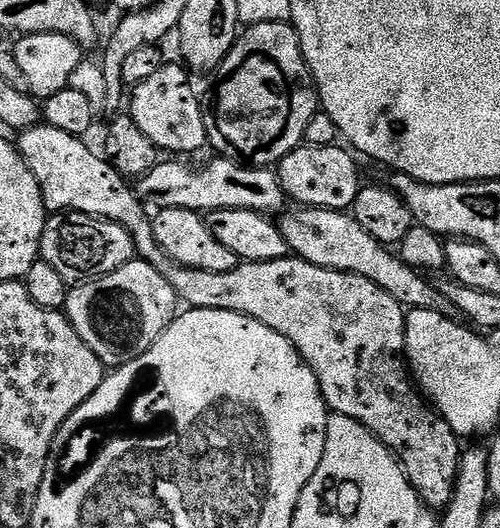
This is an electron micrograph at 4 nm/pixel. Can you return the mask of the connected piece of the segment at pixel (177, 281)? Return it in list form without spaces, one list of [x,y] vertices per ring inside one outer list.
[[[46,124],[30,126],[18,135],[19,154],[25,160],[29,172],[33,172],[48,211],[88,214],[121,224],[121,228],[125,228],[133,240],[136,255],[153,268],[157,268],[157,272],[161,272],[165,280],[169,280],[169,284],[175,289],[176,299],[184,307],[225,312],[235,310],[265,324],[265,328],[281,332],[281,336],[285,336],[285,340],[289,340],[289,344],[297,348],[305,364],[309,364],[313,376],[317,376],[317,384],[327,402],[328,411],[349,416],[369,428],[369,432],[381,439],[398,458],[413,488],[421,491],[423,503],[435,512],[446,510],[451,502],[451,493],[455,490],[461,457],[461,439],[413,385],[405,361],[407,320],[404,307],[399,306],[397,300],[389,296],[389,292],[373,284],[373,280],[365,280],[365,276],[321,268],[317,264],[309,264],[304,258],[294,256],[264,262],[240,261],[229,272],[205,272],[197,268],[179,266],[157,244],[151,227],[152,219],[149,214],[147,218],[146,212],[143,211],[146,210],[145,204],[139,199],[132,183],[117,173],[98,149],[90,150],[85,143],[83,138],[73,136],[69,132],[61,132],[61,128]]]

